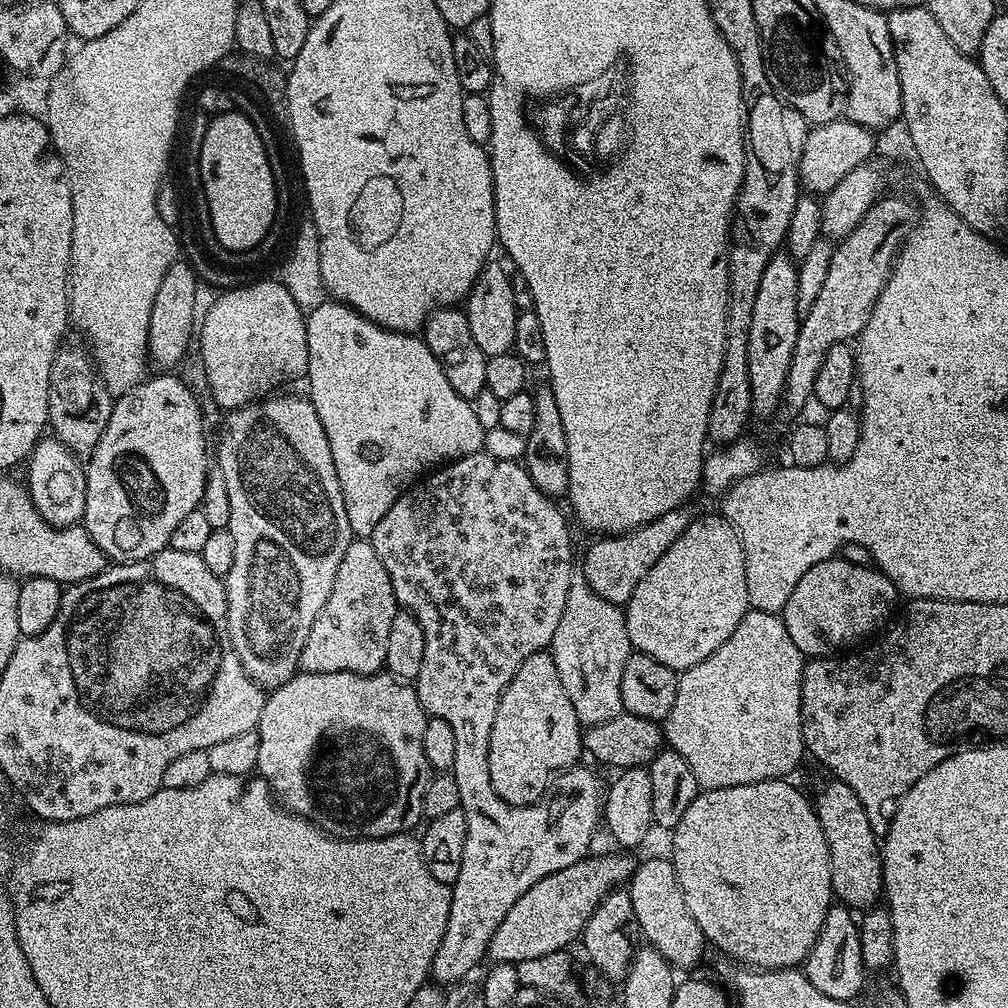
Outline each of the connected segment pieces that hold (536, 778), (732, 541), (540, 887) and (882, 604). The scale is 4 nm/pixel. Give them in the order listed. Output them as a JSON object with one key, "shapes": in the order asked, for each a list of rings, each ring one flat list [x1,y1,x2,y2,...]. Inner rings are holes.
{"shapes":[[[551,651,530,654,518,666,518,674,506,686,500,695,498,710,494,714,494,726,488,735,488,765,490,766,490,782,507,804,526,806,534,804,553,783,554,777,564,769,573,767,582,756,582,725,576,717,570,698,566,698,566,690,562,686,562,678,558,678,558,666,554,666]],[[723,515,700,516,689,519,686,530,676,539,674,546,650,566,650,570,634,586,634,594,624,608,624,621,628,631,628,643,635,651,645,652,650,658,666,666,683,670,710,658,730,634,742,622,748,611,748,587,746,586,746,566,744,547,736,527]],[[615,850,609,856,595,856,589,854,583,860,574,862,574,866,566,866,566,870,558,870,530,886,514,906,502,918,502,926,494,930,494,934,488,943,487,959,498,964,520,964,524,959,540,958,555,951,565,951,570,945,581,939,586,922,590,914,602,902,602,898,608,896,609,892,619,889,621,885,632,879,632,873,636,871,637,861,631,860,631,855,623,851]],[[843,558,823,560,794,586,794,594,782,609,786,634,806,658,828,658,839,648,848,648,864,640,888,615,896,604,898,593,889,576,875,566,858,566]]]}

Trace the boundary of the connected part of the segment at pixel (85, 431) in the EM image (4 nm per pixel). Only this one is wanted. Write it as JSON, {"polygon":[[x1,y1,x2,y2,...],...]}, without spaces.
{"polygon":[[83,343,80,344,72,344,69,348,68,345,61,347,52,363,48,387,47,427,51,435,61,440,70,451,81,458,87,458,98,446,98,438,102,438,106,422,110,422,114,396,104,385,89,349]]}

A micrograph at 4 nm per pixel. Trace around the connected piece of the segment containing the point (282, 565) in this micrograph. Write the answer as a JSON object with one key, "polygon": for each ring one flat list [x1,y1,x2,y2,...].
{"polygon":[[278,395,257,399,224,416,218,460,230,493,227,529,234,538,234,566,230,566,224,580,228,629,248,677,264,690,282,686,296,675,310,626,314,626,314,618,318,618,322,606,326,606,342,554,346,554,354,539,350,522,346,522,346,506,334,470,330,442,311,399,303,395]]}

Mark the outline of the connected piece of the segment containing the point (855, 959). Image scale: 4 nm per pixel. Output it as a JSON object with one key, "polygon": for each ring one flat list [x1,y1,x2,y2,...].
{"polygon":[[836,902,826,910,826,918,822,918,822,930,802,965,802,971,810,978,810,982,814,982,819,992,826,994,826,998,855,1001,855,996,864,988,866,969,862,958,858,916,853,909]]}

